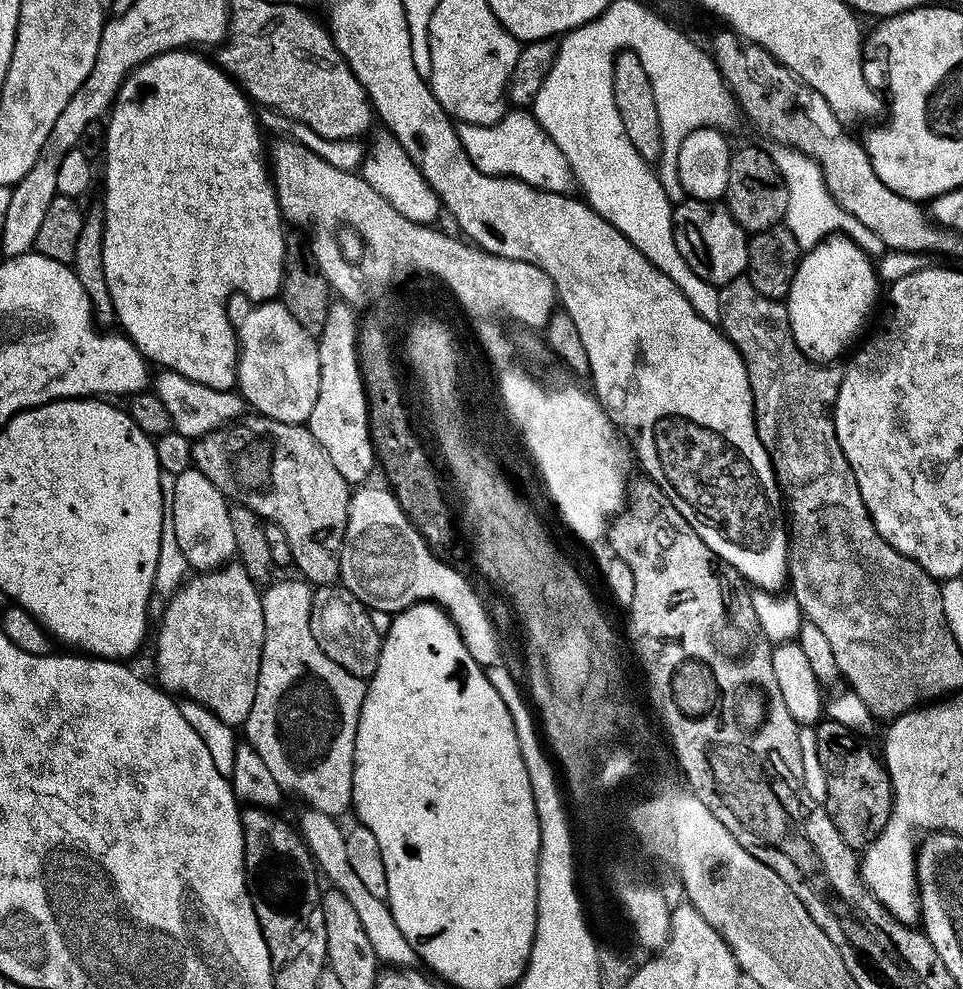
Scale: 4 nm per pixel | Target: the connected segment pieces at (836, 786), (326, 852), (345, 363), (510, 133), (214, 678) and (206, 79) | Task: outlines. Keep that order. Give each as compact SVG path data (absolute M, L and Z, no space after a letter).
M835 722L817 723L814 729L818 761L826 780L824 808L844 841L854 850L863 850L876 841L890 818L894 803L892 779L877 749L875 752L866 741L859 740L853 729Z
M308 808L300 816L298 831L304 843L307 844L308 851L312 853L312 859L316 861L317 869L322 873L323 879L332 880L331 887L341 891L354 906L355 913L362 921L362 926L366 930L367 937L370 938L378 960L388 966L415 965L418 960L417 954L410 946L408 939L402 934L402 930L398 930L398 922L394 922L387 903L374 898L374 894L370 894L370 890L366 890L366 885L355 876L350 862L346 862L345 829L339 828L336 824L339 823L333 817L322 814L316 808Z
M334 302L326 314L324 329L320 332L316 349L320 359L320 381L318 398L306 427L310 434L326 450L334 470L342 474L349 486L360 486L377 467L376 451L368 429L369 403L364 393L364 379L360 377L360 363L356 357L358 319L353 305Z
M508 110L496 124L466 124L459 129L459 133L466 154L479 172L484 172L488 176L513 176L515 180L526 182L532 188L538 188L542 192L568 194L573 191L571 189L574 188L572 167L568 165L562 150L558 150L558 146L554 146L554 142L542 130L542 126L531 111Z
M229 562L221 568L201 571L192 577L193 580L185 579L167 601L168 609L156 636L155 679L165 692L200 703L224 724L240 726L250 714L250 706L254 706L254 694L258 690L258 670L266 634L260 601L262 592L239 562Z
M177 50L174 52L159 52L157 56L150 57L145 64L140 65L139 68L135 68L124 80L124 85L120 87L120 92L116 96L116 102L110 109L110 115L107 117L107 120L109 119L108 133L104 136L104 204L102 203L104 237L102 238L102 266L106 274L106 286L110 290L110 298L112 299L112 309L115 319L118 321L118 324L120 320L121 326L119 325L119 327L122 329L123 335L127 336L128 339L135 344L139 352L143 352L145 357L147 357L153 365L160 364L156 366L169 372L182 374L194 382L202 382L202 386L231 389L233 385L236 384L238 336L237 333L233 331L233 321L232 324L228 321L228 299L230 299L235 292L241 292L242 295L249 296L252 302L272 302L280 296L280 287L282 286L282 278L284 277L284 250L286 247L286 235L284 236L285 225L282 223L282 217L280 215L280 203L276 200L276 190L272 186L270 168L266 163L266 144L264 148L264 140L260 137L260 124L256 121L255 114L252 113L252 108L254 109L253 101L249 100L248 97L244 95L244 91L242 91L239 84L237 84L231 76L225 74L219 63L212 61L211 64L206 57L199 56L196 52L199 51Z

